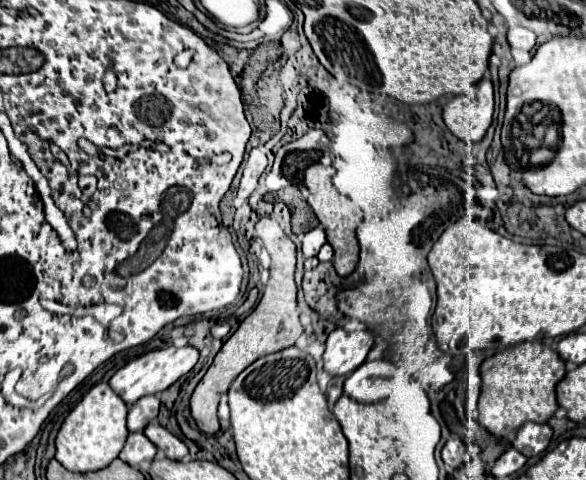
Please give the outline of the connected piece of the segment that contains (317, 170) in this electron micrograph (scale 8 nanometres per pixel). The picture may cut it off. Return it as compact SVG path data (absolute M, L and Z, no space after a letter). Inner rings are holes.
M313 163L313 165L307 167L307 171L305 171L305 185L309 189L307 203L311 205L311 209L315 211L317 219L321 221L321 225L323 225L323 229L327 233L327 243L335 251L333 267L335 267L337 275L347 277L357 267L357 259L359 259L359 243L357 243L357 237L355 237L355 229L359 225L359 217L353 213L349 201L345 201L345 197L333 187L333 183L331 183L333 175L335 175L335 169L333 167L325 167L321 163Z

